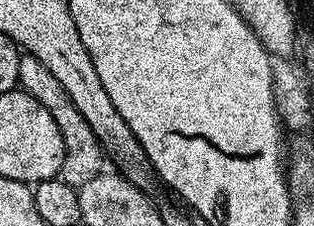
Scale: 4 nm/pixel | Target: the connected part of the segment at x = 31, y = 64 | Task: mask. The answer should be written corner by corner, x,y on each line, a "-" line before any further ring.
21,52
18,59
16,84
34,99
38,99
38,103
42,103
42,107
46,107
46,111
50,111
64,144
64,158
60,164
59,180
79,191
83,185
90,183
90,179
97,177
106,165
106,154
98,143
94,131
90,131
90,123
86,123
86,119
82,119
82,111
78,111
78,107
74,107
74,103
70,99
70,95
66,95
62,83
58,83
58,79
54,79
52,72
46,67
42,67
42,63
34,55

